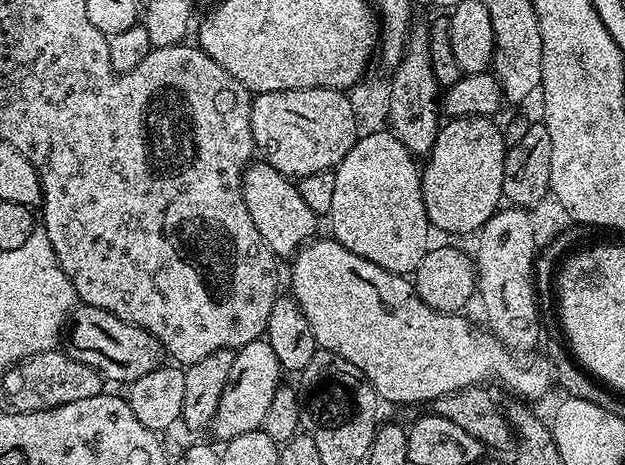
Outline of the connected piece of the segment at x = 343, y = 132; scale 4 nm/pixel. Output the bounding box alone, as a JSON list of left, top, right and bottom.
[250,86,360,180]

